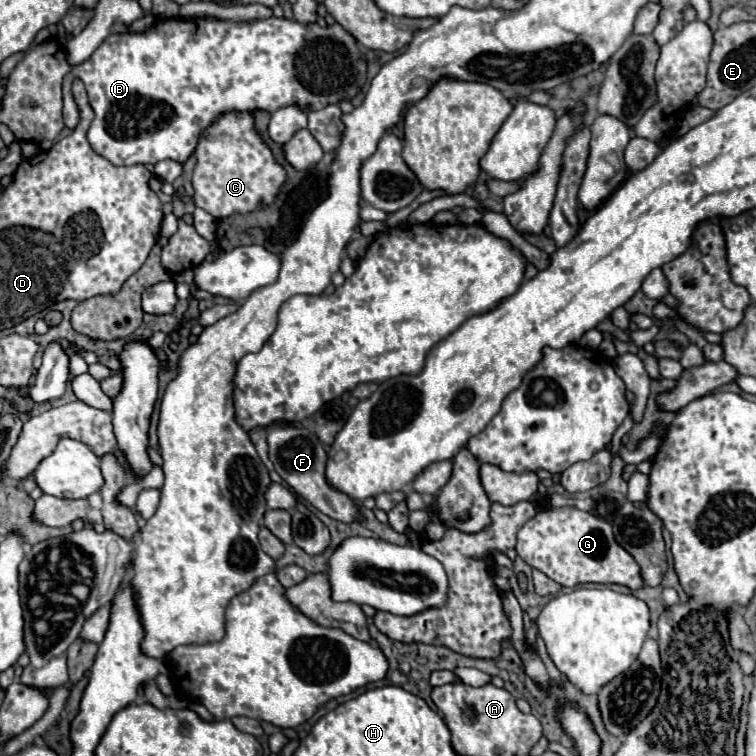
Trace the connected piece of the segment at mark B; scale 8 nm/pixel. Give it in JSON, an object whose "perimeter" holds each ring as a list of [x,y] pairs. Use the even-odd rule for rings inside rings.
{"perimeter":[[[157,18],[155,24],[151,28],[147,28],[145,32],[123,32],[123,34],[111,34],[103,40],[103,44],[89,56],[89,60],[77,64],[71,68],[71,72],[63,78],[63,120],[65,126],[75,128],[79,124],[79,108],[71,96],[71,84],[75,78],[83,80],[87,96],[89,96],[89,104],[95,112],[95,120],[89,126],[87,132],[87,140],[91,144],[91,148],[103,156],[105,160],[109,160],[113,166],[133,166],[133,164],[157,164],[159,160],[175,160],[179,164],[185,164],[189,160],[189,156],[195,152],[199,136],[211,126],[215,124],[221,116],[229,114],[229,112],[255,112],[255,110],[265,110],[269,114],[273,114],[275,110],[283,108],[283,106],[299,106],[305,112],[309,110],[321,110],[329,104],[339,104],[343,100],[351,100],[355,98],[355,94],[365,86],[365,78],[367,76],[367,62],[361,56],[359,44],[357,40],[341,26],[341,24],[331,24],[331,26],[319,26],[317,22],[311,24],[301,24],[297,20],[289,20],[289,18],[265,18],[265,20],[247,20],[247,22],[231,22],[231,20],[219,20],[219,18]]]}

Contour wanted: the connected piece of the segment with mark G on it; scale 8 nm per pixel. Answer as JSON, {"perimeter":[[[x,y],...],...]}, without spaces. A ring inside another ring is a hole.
{"perimeter":[[[549,508],[537,512],[517,534],[517,554],[533,568],[547,574],[561,586],[587,582],[621,584],[631,590],[645,586],[635,558],[617,544],[611,524],[577,508]]]}

